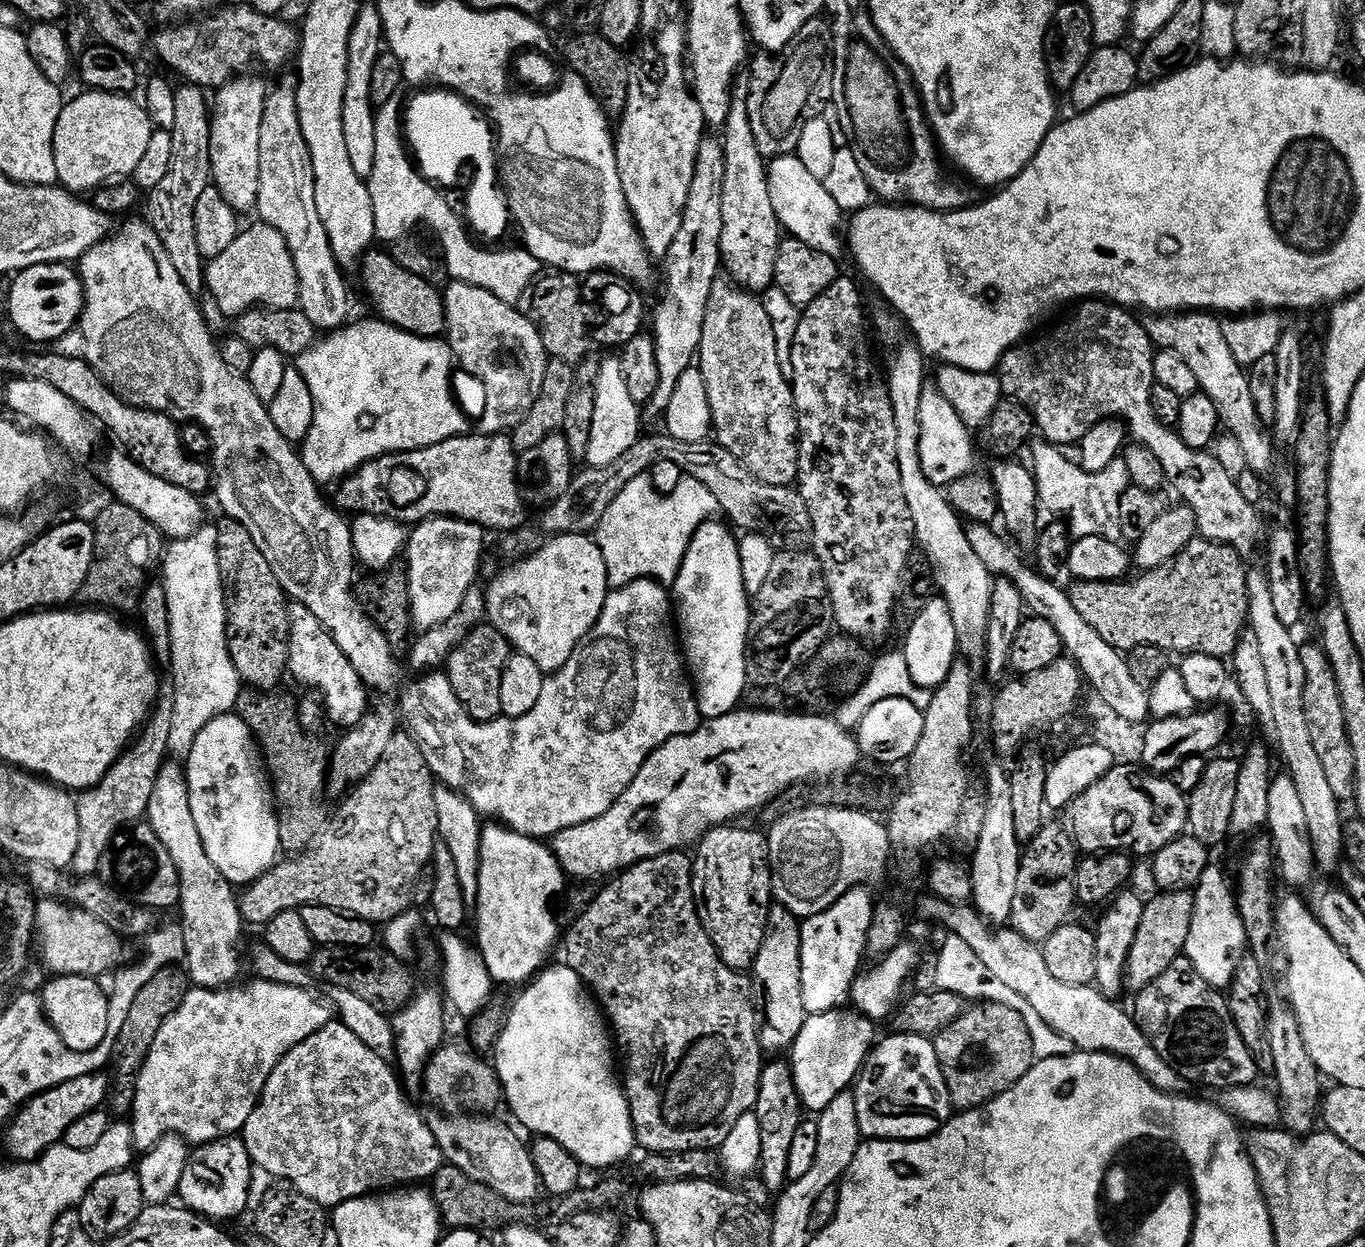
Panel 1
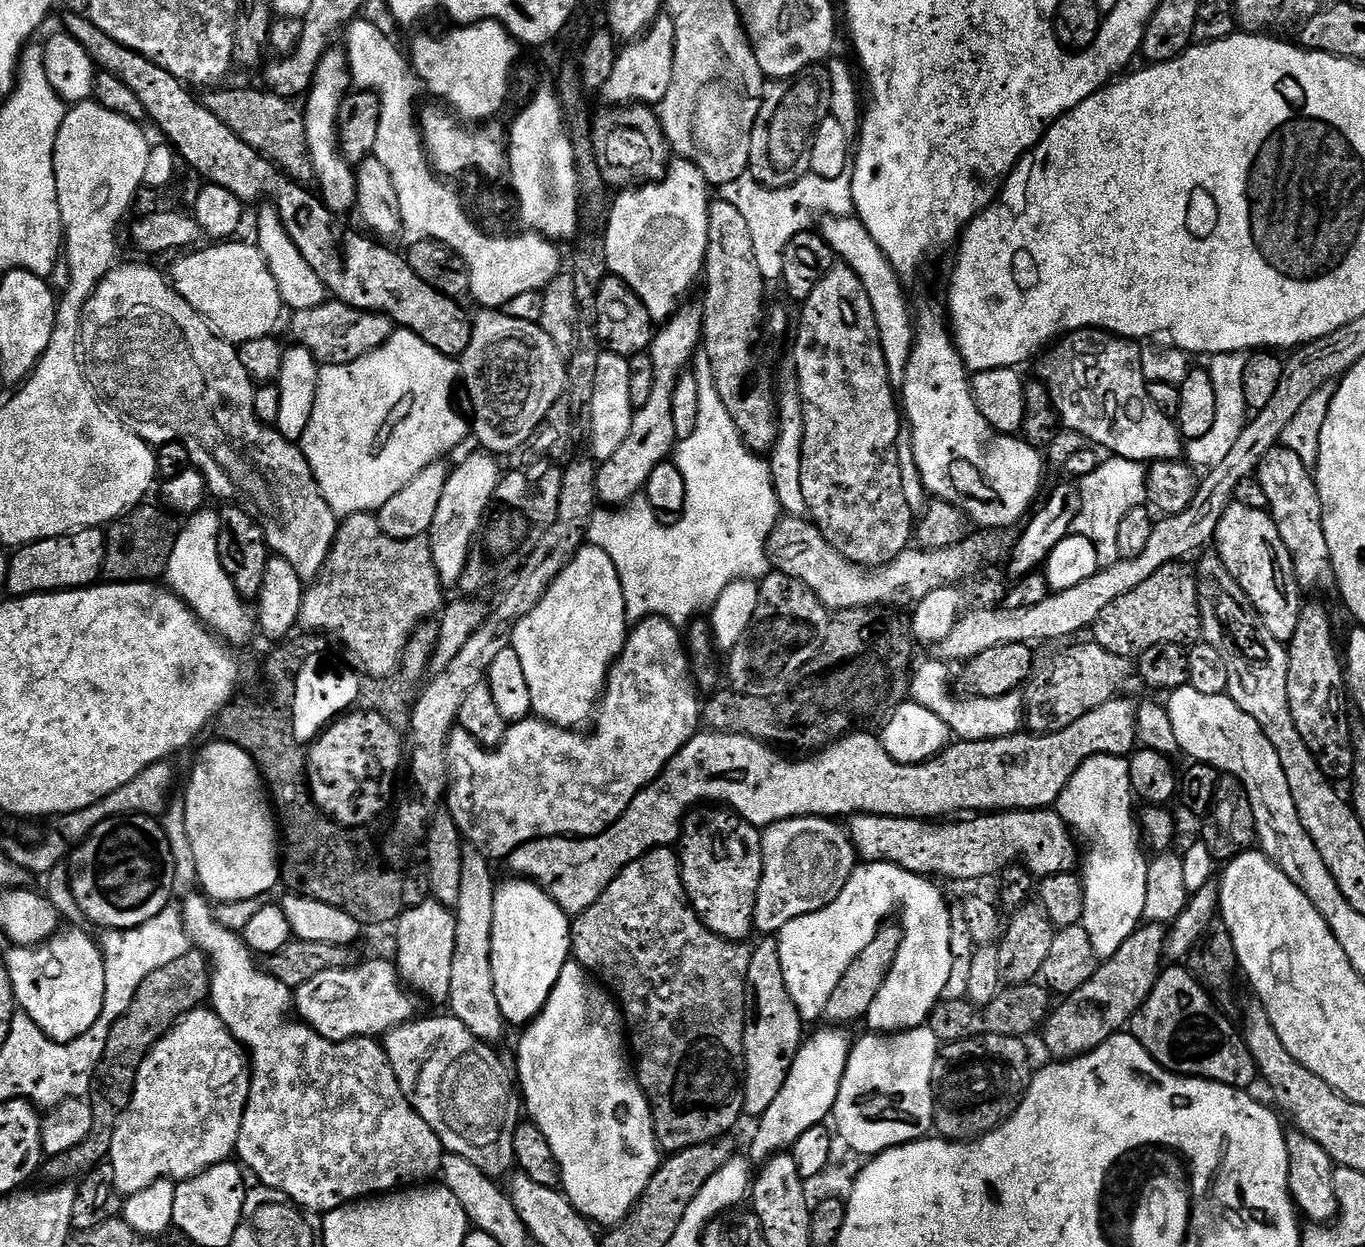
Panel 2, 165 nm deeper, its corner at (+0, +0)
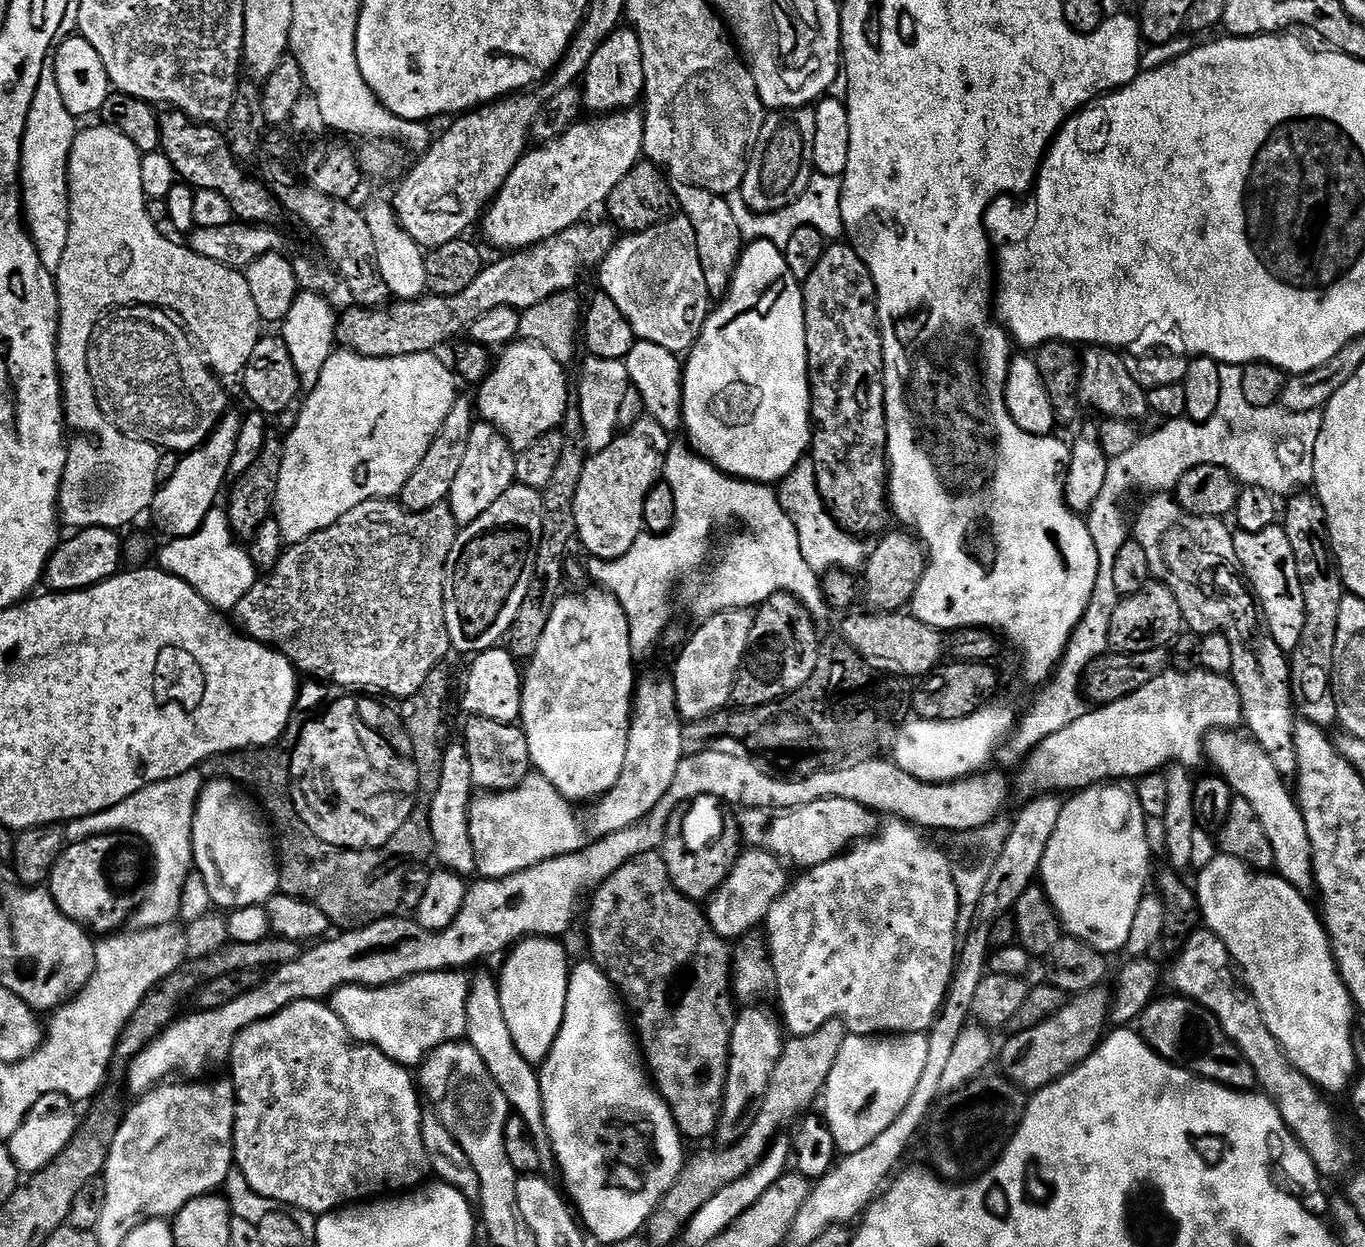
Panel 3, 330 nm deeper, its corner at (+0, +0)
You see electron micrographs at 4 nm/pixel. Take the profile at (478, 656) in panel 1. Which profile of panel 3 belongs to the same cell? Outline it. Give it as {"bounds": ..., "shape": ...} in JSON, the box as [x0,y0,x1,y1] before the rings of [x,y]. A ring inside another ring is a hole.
{"bounds":[462,716,533,793],"shape":[[[481,716],[471,717],[464,728],[462,743],[470,758],[472,783],[481,793],[505,792],[516,788],[533,771],[530,758],[530,746],[526,746],[526,734],[523,727],[516,724],[494,722]]]}

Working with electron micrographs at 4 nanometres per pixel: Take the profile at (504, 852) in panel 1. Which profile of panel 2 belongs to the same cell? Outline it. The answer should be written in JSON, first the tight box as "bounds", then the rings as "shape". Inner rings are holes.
{"bounds":[490,878,572,1026],"shape":[[[508,878],[494,894],[494,930],[490,938],[490,966],[494,970],[494,995],[498,998],[498,1010],[502,1010],[505,1025],[527,1026],[546,1006],[550,990],[562,974],[562,966],[569,963],[572,950],[572,926],[569,913],[563,912],[536,884],[527,878]]]}

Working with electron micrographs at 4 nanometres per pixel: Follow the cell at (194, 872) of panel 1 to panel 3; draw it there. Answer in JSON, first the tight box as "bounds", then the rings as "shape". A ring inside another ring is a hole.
{"bounds":[230,1000,430,1214],"shape":[[[296,1000],[281,1012],[275,1012],[270,1018],[246,1026],[237,1034],[236,1041],[231,1046],[231,1062],[230,1079],[236,1088],[236,1134],[232,1137],[234,1164],[240,1168],[246,1176],[246,1181],[262,1198],[274,1199],[289,1209],[300,1208],[302,1211],[323,1214],[357,1202],[384,1198],[389,1194],[403,1194],[423,1185],[429,1179],[430,1167],[422,1136],[425,1113],[420,1110],[422,1100],[418,1095],[413,1073],[403,1064],[386,1058],[386,1054],[382,1054],[376,1048],[353,1043],[346,1026],[342,1026],[342,1018],[338,1018],[338,1014],[334,1014],[334,1010],[327,1003],[318,1000]]]}

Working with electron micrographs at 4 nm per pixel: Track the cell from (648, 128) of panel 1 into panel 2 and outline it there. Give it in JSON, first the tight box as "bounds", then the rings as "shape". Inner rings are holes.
{"bounds":[604,158,710,322],"shape":[[[679,158],[673,159],[669,163],[668,170],[664,177],[660,180],[654,180],[647,184],[625,188],[619,193],[620,196],[611,201],[608,209],[608,226],[604,229],[604,257],[608,263],[608,271],[611,275],[617,276],[622,282],[626,282],[626,286],[630,286],[630,290],[634,290],[634,294],[638,294],[638,298],[642,302],[642,306],[646,306],[646,310],[650,314],[650,318],[654,322],[663,322],[676,311],[678,305],[685,299],[684,295],[691,290],[701,279],[704,271],[704,255],[708,249],[708,205],[710,203],[710,185],[704,179],[704,175],[696,166],[688,160]]]}

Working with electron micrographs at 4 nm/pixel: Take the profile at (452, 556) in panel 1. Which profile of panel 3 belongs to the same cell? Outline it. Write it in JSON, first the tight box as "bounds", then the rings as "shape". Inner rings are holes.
{"bounds":[446,423,516,526],"shape":[[[473,423],[470,443],[466,446],[462,466],[454,477],[454,486],[450,486],[446,501],[457,525],[463,526],[474,522],[474,518],[482,518],[482,514],[486,514],[486,510],[490,510],[490,506],[498,502],[498,498],[502,498],[502,494],[506,494],[506,490],[515,483],[516,452],[508,444],[503,432],[490,423]]]}

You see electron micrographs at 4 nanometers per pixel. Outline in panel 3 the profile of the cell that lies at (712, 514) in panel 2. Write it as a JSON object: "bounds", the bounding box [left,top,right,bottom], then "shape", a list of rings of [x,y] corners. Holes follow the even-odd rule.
{"bounds":[586,443,830,660],"shape":[[[671,443],[662,475],[665,483],[674,491],[674,498],[680,502],[676,505],[675,526],[668,533],[641,533],[632,544],[632,548],[618,559],[587,559],[586,568],[594,579],[591,581],[612,596],[616,596],[619,604],[626,610],[627,622],[630,623],[633,657],[640,660],[640,657],[650,653],[669,626],[674,590],[680,577],[682,600],[690,605],[691,612],[698,620],[705,620],[714,613],[734,609],[735,604],[745,604],[747,609],[752,610],[769,600],[774,593],[785,592],[798,598],[802,606],[806,606],[813,620],[823,622],[830,614],[830,607],[821,588],[821,577],[808,565],[806,558],[802,558],[802,546],[798,546],[798,530],[794,530],[789,515],[782,508],[777,491],[771,485],[726,475],[687,443],[684,444]],[[722,520],[736,520],[749,530],[729,542],[724,556],[716,566],[716,572],[702,573],[710,552],[710,538],[718,522]]]}

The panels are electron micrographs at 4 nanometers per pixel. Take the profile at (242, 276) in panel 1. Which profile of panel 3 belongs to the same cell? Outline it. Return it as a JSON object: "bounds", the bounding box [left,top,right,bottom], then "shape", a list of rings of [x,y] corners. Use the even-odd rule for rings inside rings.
{"bounds":[54,123,262,530],"shape":[[[97,123],[97,128],[81,127],[74,138],[68,163],[68,197],[70,198],[70,238],[62,253],[62,266],[54,273],[56,293],[60,303],[60,325],[56,335],[56,361],[60,367],[60,391],[64,401],[64,423],[68,441],[66,470],[60,483],[58,516],[72,530],[81,528],[114,528],[124,530],[140,515],[147,513],[156,497],[158,462],[161,449],[134,436],[128,436],[109,420],[100,408],[94,382],[88,369],[88,351],[92,335],[103,316],[118,308],[147,306],[162,308],[178,318],[202,349],[209,368],[221,378],[239,377],[250,353],[258,346],[262,335],[262,321],[258,306],[250,295],[250,282],[239,268],[222,266],[194,254],[191,247],[175,244],[150,220],[147,213],[148,197],[142,190],[142,162],[144,156],[123,134]]]}

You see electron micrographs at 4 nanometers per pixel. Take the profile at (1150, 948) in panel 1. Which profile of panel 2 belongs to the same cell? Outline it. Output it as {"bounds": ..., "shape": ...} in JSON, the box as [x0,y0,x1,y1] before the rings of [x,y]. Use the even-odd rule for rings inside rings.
{"bounds":[1042,923,1168,1061],"shape":[[[1145,923],[1136,929],[1136,933],[1126,942],[1122,950],[1097,967],[1094,978],[1078,990],[1063,997],[1051,1009],[1050,1015],[1042,1025],[1044,1044],[1048,1052],[1057,1061],[1071,1060],[1093,1052],[1102,1046],[1111,1036],[1123,1033],[1131,1025],[1132,1015],[1146,1002],[1154,982],[1160,977],[1165,963],[1164,943],[1168,940],[1165,925]]]}

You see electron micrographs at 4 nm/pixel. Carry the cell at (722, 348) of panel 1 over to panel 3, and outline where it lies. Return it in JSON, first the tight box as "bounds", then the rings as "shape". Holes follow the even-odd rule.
{"bounds":[671,180,746,298],"shape":[[[672,180],[671,185],[679,211],[688,216],[694,226],[694,234],[698,238],[698,258],[702,262],[702,275],[706,277],[708,295],[712,298],[722,298],[728,292],[732,275],[740,261],[740,253],[746,247],[743,235],[734,222],[733,211],[727,205],[725,197],[710,190],[690,186],[681,180]]]}

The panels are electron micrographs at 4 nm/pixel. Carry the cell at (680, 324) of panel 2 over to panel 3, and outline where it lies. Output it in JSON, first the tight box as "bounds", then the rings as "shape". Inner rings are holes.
{"bounds":[574,416,671,560],"shape":[[[645,416],[636,421],[630,429],[617,435],[610,446],[593,453],[587,459],[574,500],[574,516],[577,539],[579,543],[582,542],[591,557],[604,560],[618,559],[632,548],[632,544],[643,533],[646,498],[663,475],[671,443],[670,433],[664,427],[659,426],[656,420]]]}

